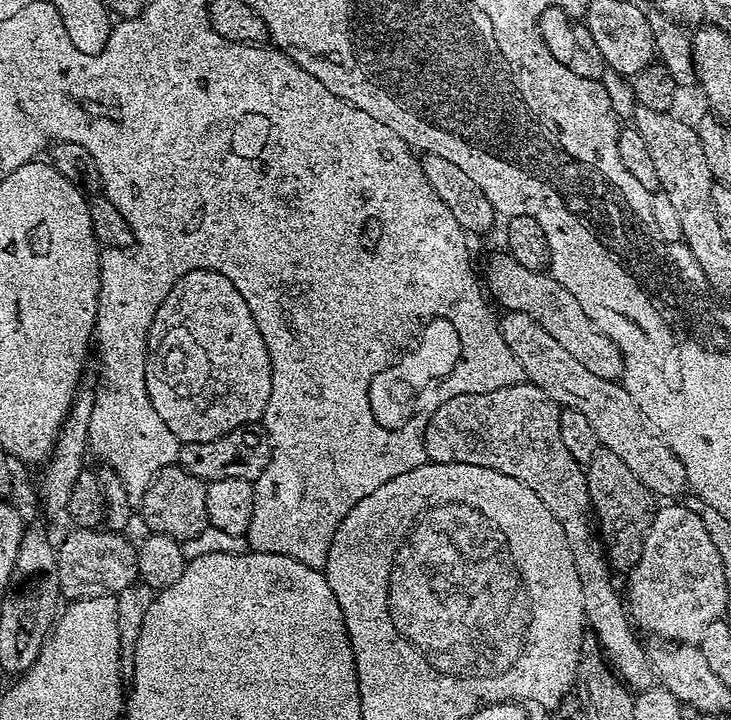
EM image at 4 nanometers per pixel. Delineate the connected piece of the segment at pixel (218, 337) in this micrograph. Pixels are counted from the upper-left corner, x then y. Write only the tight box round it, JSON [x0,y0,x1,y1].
[146,272,272,442]

